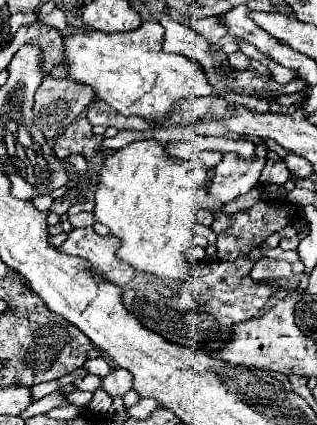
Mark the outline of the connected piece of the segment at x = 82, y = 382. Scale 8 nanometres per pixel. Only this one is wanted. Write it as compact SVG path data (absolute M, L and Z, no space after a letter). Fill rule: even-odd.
M87 374L87 376L83 376L83 378L75 378L73 386L75 386L77 390L89 390L89 392L93 392L95 388L101 386L99 380L101 380L101 378L95 376L95 374Z

